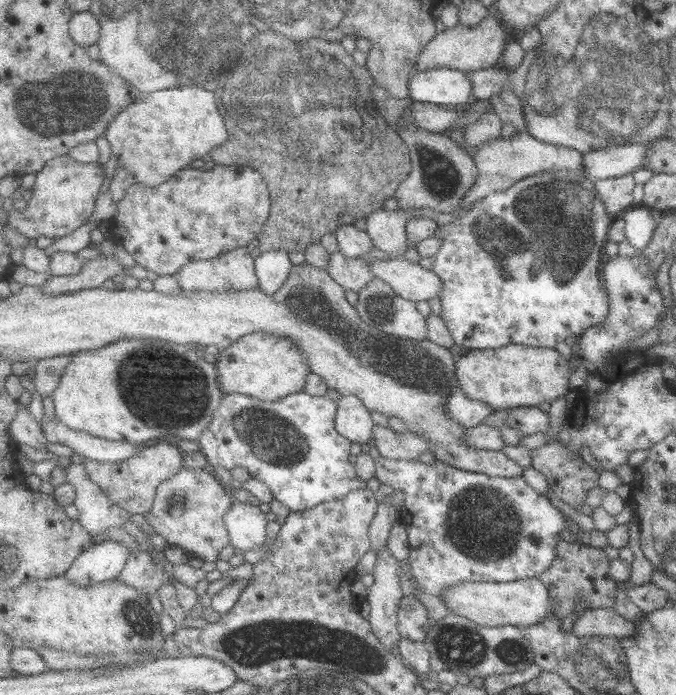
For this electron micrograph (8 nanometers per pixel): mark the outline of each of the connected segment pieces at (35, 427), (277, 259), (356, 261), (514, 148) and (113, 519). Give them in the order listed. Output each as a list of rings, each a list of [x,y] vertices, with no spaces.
[[[27,407],[20,408],[17,418],[13,420],[12,436],[18,446],[47,451],[46,446],[49,441],[42,426],[39,426],[39,422],[33,418],[31,410]]]
[[[271,250],[256,254],[256,273],[260,290],[273,295],[289,280],[294,264],[286,250]]]
[[[340,250],[331,255],[327,272],[343,288],[358,293],[375,278],[368,258],[349,258]]]
[[[514,133],[511,138],[495,135],[494,139],[479,143],[479,146],[471,155],[473,163],[475,163],[475,169],[477,169],[477,176],[462,198],[460,207],[454,210],[455,214],[459,214],[462,208],[478,201],[479,198],[483,198],[489,193],[505,190],[517,181],[537,173],[573,172],[581,173],[584,176],[582,153],[566,146],[541,142],[527,133]]]
[[[85,461],[69,464],[65,471],[65,482],[72,484],[77,491],[74,505],[80,513],[78,520],[93,536],[113,526],[122,527],[131,518],[131,513],[113,503],[102,488],[93,482]]]

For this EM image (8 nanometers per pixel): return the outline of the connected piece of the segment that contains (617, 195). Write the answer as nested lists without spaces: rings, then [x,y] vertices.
[[[631,173],[594,180],[595,192],[602,200],[604,209],[611,216],[633,203],[631,190],[633,190],[634,184]]]

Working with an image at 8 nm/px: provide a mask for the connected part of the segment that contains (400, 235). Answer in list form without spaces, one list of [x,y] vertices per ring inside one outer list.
[[[385,208],[372,212],[367,218],[366,231],[371,235],[378,255],[382,257],[401,257],[407,252],[408,232],[406,226],[416,214],[416,209],[402,211]]]

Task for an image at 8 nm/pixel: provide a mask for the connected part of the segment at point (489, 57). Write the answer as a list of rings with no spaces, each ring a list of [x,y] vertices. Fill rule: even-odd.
[[[490,9],[486,18],[481,20],[479,26],[475,26],[475,28],[465,28],[458,24],[454,28],[445,29],[423,49],[411,72],[415,74],[417,71],[439,67],[467,72],[498,66],[498,60],[507,45],[505,43],[505,28],[501,23],[494,11]]]

